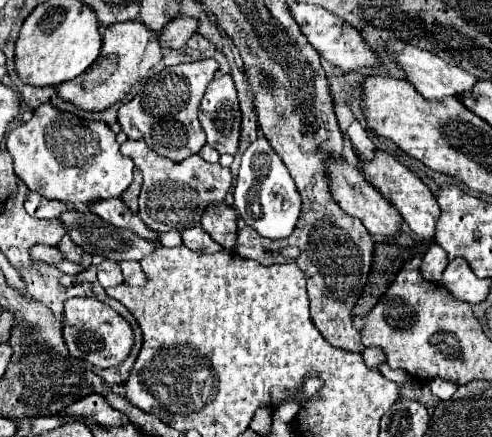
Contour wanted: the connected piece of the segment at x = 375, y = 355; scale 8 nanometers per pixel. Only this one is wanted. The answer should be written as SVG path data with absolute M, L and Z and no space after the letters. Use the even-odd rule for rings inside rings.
M367 347L367 349L363 351L363 359L365 359L367 367L371 367L371 369L377 369L377 365L385 361L385 359L383 359L383 351L379 351L377 347Z

